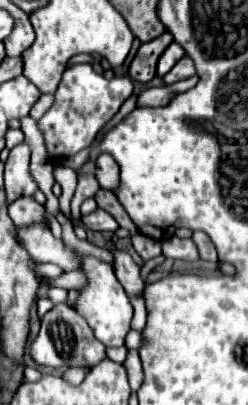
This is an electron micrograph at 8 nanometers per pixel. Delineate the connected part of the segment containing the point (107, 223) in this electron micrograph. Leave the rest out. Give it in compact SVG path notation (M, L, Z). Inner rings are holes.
M96 208L92 214L86 214L86 216L82 216L82 224L86 226L86 228L90 228L90 230L98 230L98 232L114 232L116 228L118 228L118 224L116 224L116 220L108 214L108 212L104 212L104 210L100 210L100 208Z

